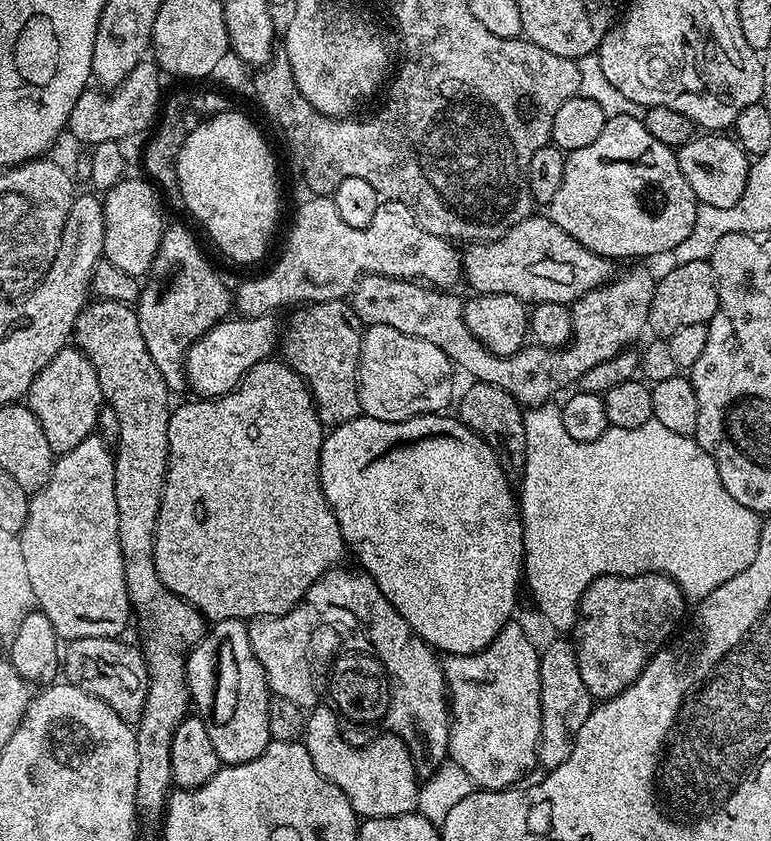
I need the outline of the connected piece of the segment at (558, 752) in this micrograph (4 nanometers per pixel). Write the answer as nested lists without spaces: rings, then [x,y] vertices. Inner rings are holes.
[[[564,638],[552,640],[540,652],[540,701],[542,702],[542,730],[536,751],[537,765],[544,770],[562,766],[566,758],[570,758],[570,750],[574,750],[574,742],[578,738],[578,730],[582,730],[582,722],[590,718],[594,707],[594,697],[586,690],[586,682],[582,682],[575,647]]]

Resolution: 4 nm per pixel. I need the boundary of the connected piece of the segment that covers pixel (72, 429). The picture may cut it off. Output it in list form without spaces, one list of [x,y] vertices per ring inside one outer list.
[[[69,346],[54,354],[48,365],[40,369],[30,386],[26,403],[38,422],[42,422],[50,450],[54,454],[63,454],[74,450],[78,442],[97,431],[98,412],[105,398],[98,386],[98,374],[94,374],[90,358],[86,358],[79,348]]]

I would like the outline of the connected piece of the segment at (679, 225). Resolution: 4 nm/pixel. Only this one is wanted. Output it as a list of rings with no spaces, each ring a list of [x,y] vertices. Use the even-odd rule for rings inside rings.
[[[609,116],[597,140],[565,155],[562,186],[547,204],[546,215],[586,250],[619,262],[627,256],[647,258],[678,246],[694,230],[697,207],[690,182],[678,170],[676,152],[658,142],[646,130],[643,119]],[[648,184],[664,184],[668,188],[668,232],[660,232],[664,220],[648,216],[640,208],[640,200],[636,200],[636,192],[648,188]]]

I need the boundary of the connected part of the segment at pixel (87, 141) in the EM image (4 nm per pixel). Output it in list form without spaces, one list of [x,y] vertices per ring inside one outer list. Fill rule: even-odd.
[[[145,58],[126,74],[126,78],[110,93],[102,94],[85,90],[75,102],[68,119],[68,127],[84,146],[93,146],[100,142],[125,141],[124,138],[147,133],[155,123],[162,104],[160,96],[160,79],[162,73],[155,59]],[[108,95],[108,96],[106,96]]]

